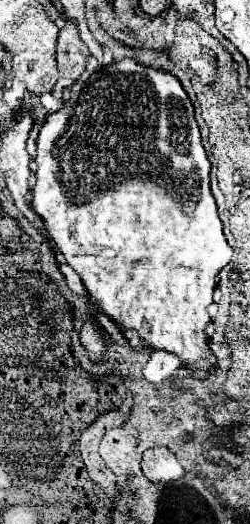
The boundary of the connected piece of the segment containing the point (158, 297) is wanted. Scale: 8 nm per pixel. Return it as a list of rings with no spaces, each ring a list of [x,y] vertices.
[[[122,59],[118,63],[112,63],[110,67],[102,67],[102,69],[94,71],[84,81],[84,85],[72,85],[68,89],[68,97],[60,111],[50,113],[46,117],[46,123],[38,135],[38,151],[36,151],[34,161],[36,161],[36,173],[34,173],[36,185],[32,189],[34,211],[44,219],[52,241],[56,241],[58,251],[66,257],[68,265],[82,277],[84,287],[88,289],[90,297],[100,303],[102,311],[110,319],[114,319],[120,329],[138,331],[138,335],[146,347],[176,353],[180,359],[184,359],[186,367],[192,369],[194,377],[206,379],[216,365],[216,359],[206,345],[206,331],[204,331],[206,325],[210,323],[208,305],[212,303],[216,275],[232,259],[232,247],[226,241],[226,235],[222,231],[222,221],[218,217],[218,207],[216,207],[214,195],[210,193],[212,165],[202,147],[202,135],[200,135],[198,123],[194,119],[194,107],[192,107],[186,91],[182,89],[182,83],[178,81],[178,77],[174,77],[172,73],[162,71],[162,69],[146,67],[138,59]]]

